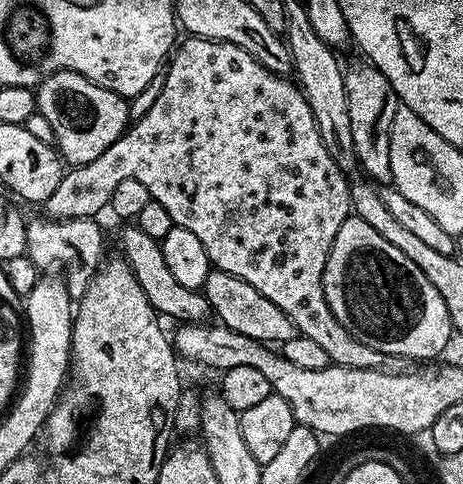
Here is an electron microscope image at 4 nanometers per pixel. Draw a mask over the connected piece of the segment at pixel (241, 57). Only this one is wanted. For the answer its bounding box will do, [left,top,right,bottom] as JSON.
[44,37,404,371]

